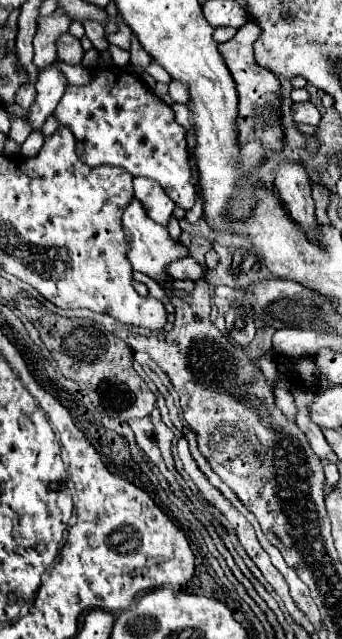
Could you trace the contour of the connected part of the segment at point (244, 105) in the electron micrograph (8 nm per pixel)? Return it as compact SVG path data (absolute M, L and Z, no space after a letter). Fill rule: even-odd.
M246 22L238 28L238 34L220 44L220 54L226 60L226 66L236 82L236 90L240 96L238 106L238 136L242 136L242 156L246 156L246 172L250 172L256 164L260 164L270 150L278 150L282 146L282 126L280 126L280 82L272 72L258 68L252 52L252 44L258 38L258 26L254 22Z

